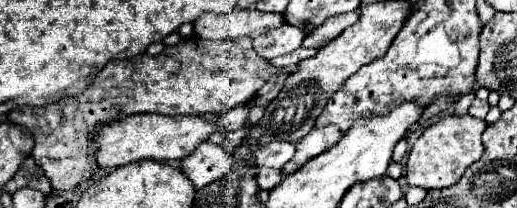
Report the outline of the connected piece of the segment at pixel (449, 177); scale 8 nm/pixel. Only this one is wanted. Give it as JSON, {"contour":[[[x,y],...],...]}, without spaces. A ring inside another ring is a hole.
{"contour":[[[450,115],[440,119],[438,123],[430,125],[414,143],[408,163],[406,163],[406,181],[410,187],[420,189],[444,189],[458,183],[458,179],[464,175],[464,171],[482,157],[484,145],[482,145],[482,133],[486,129],[486,123],[480,119],[474,119],[470,115],[458,117]]]}

